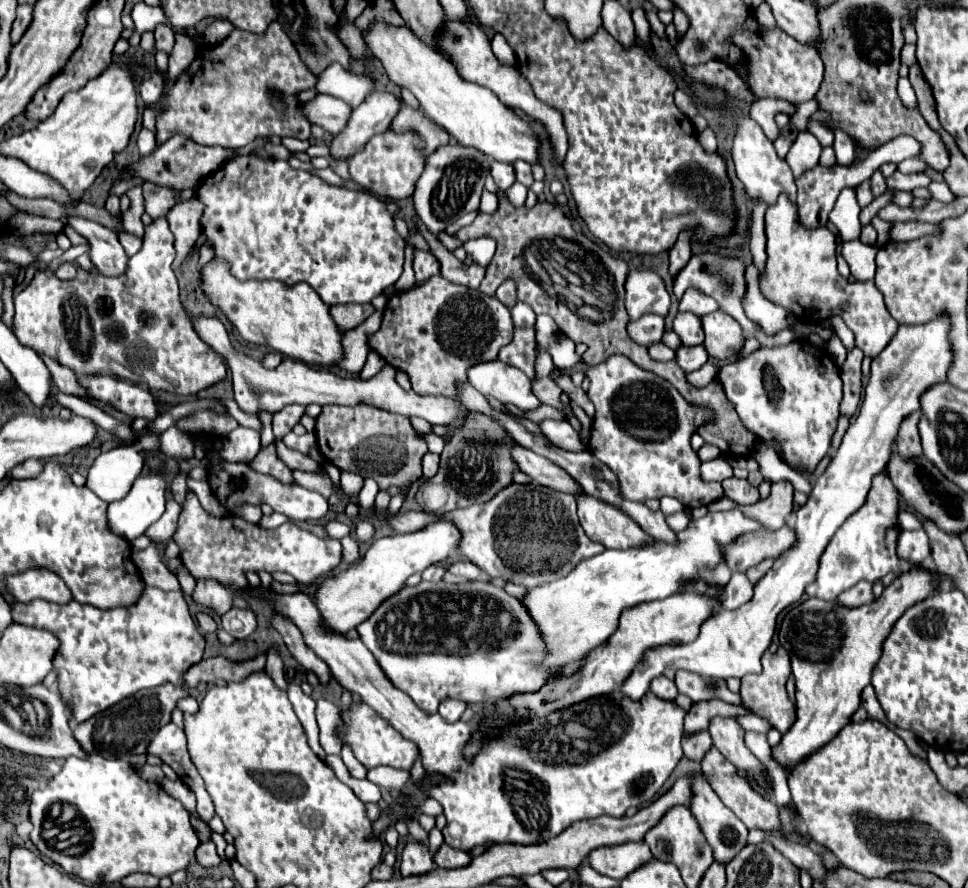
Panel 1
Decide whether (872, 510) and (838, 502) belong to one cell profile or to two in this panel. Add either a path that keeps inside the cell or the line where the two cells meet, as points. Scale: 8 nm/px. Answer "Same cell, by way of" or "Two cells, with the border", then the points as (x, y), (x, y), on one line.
Two cells, with the border (816, 579), (816, 572), (822, 552), (824, 552), (830, 540), (836, 535), (840, 526), (866, 503), (873, 479), (877, 475), (885, 473)

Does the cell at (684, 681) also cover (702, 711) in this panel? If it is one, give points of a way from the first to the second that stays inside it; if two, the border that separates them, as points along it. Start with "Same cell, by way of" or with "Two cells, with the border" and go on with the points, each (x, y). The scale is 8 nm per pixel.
Two cells, with the border (693, 703), (718, 699), (734, 705), (741, 704)

